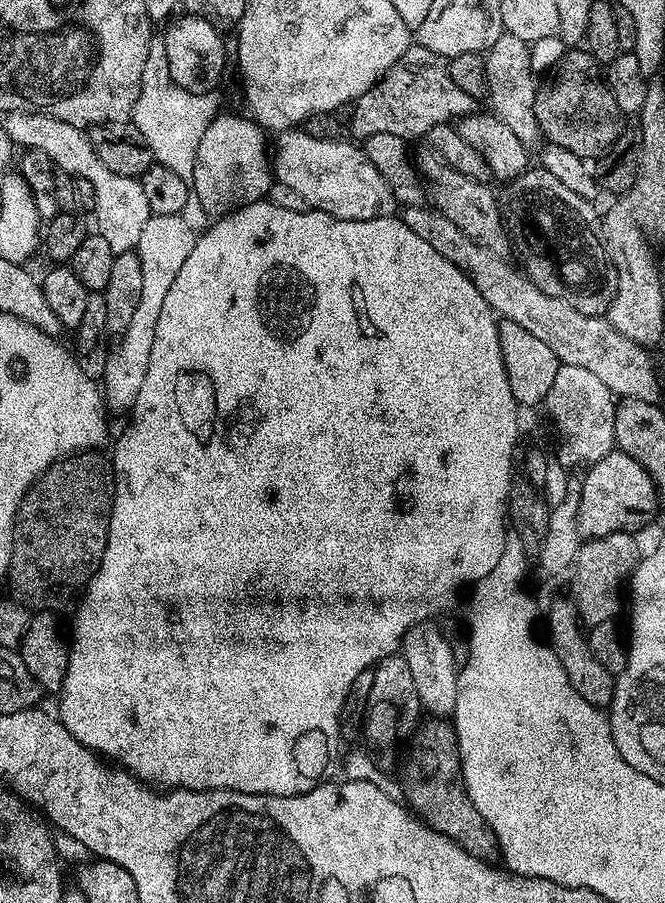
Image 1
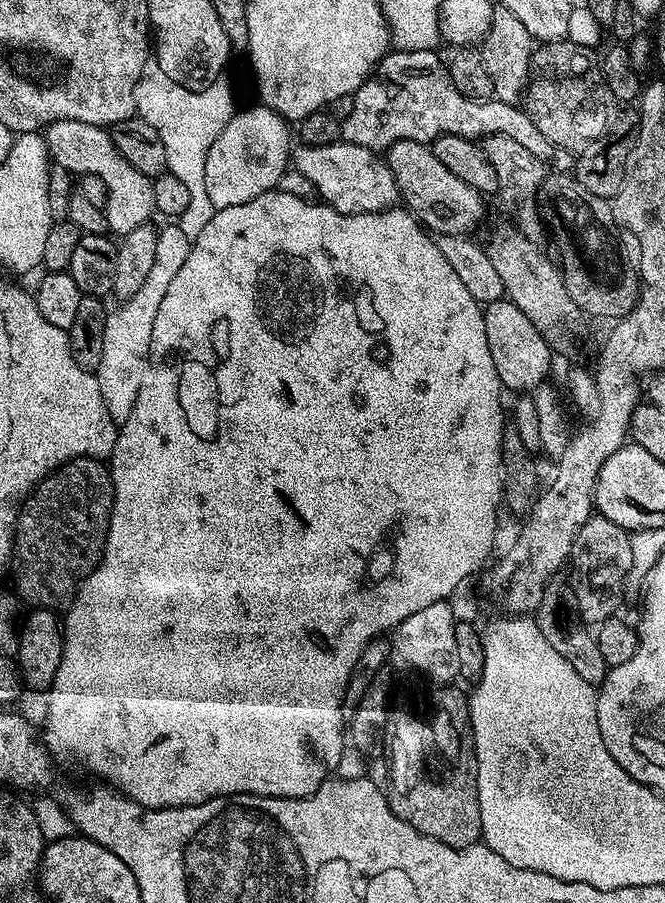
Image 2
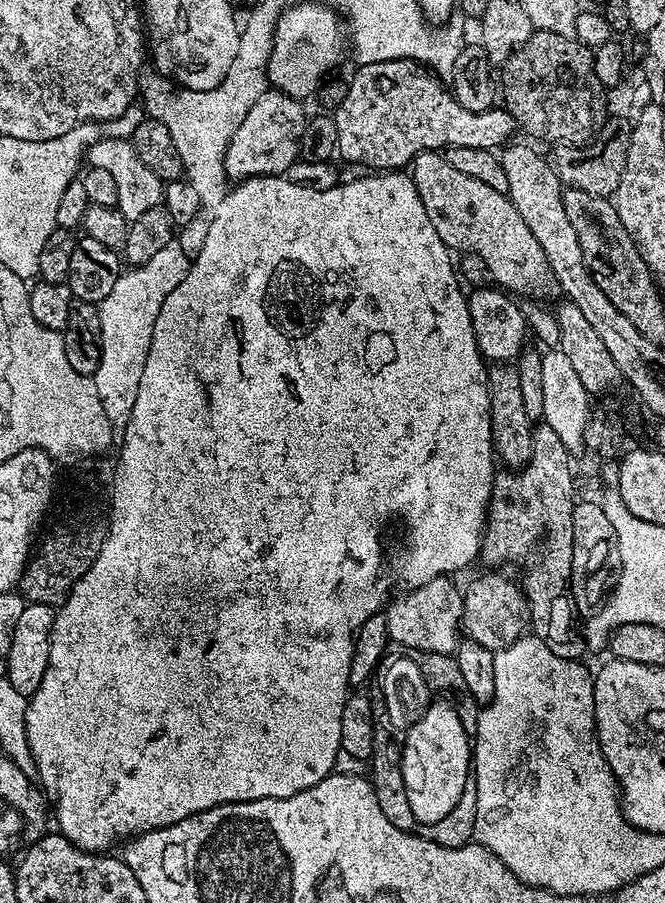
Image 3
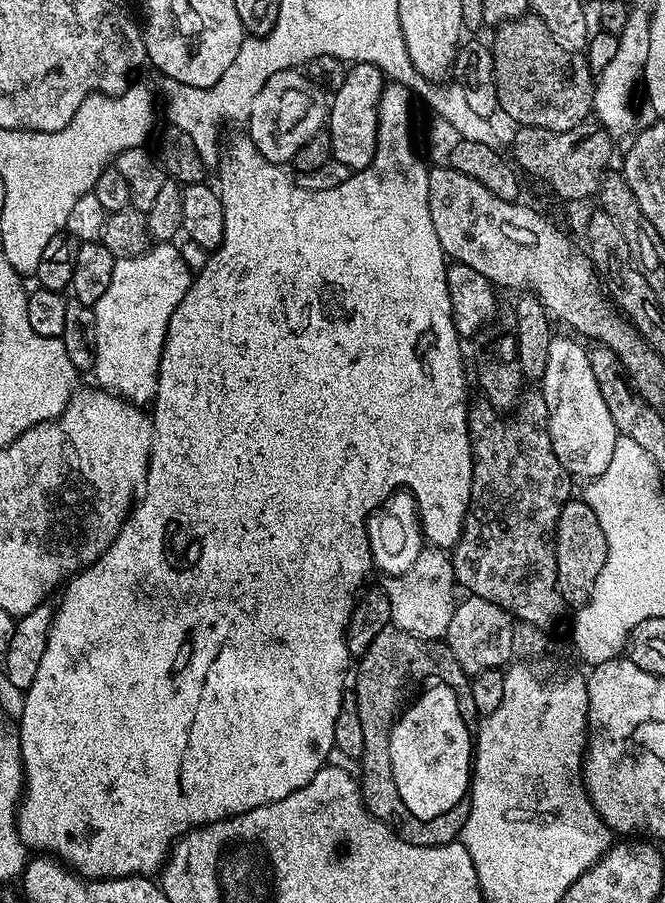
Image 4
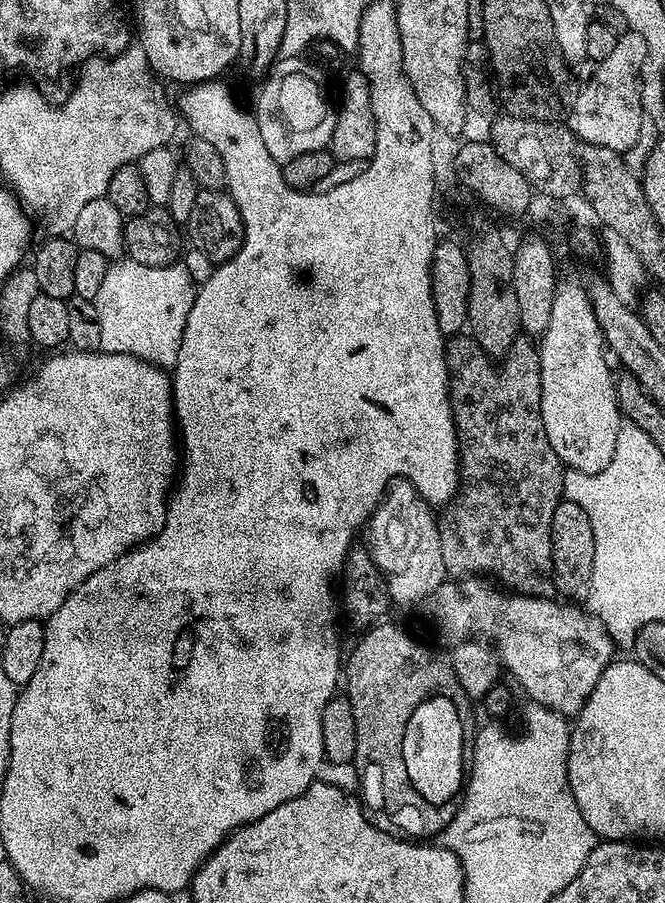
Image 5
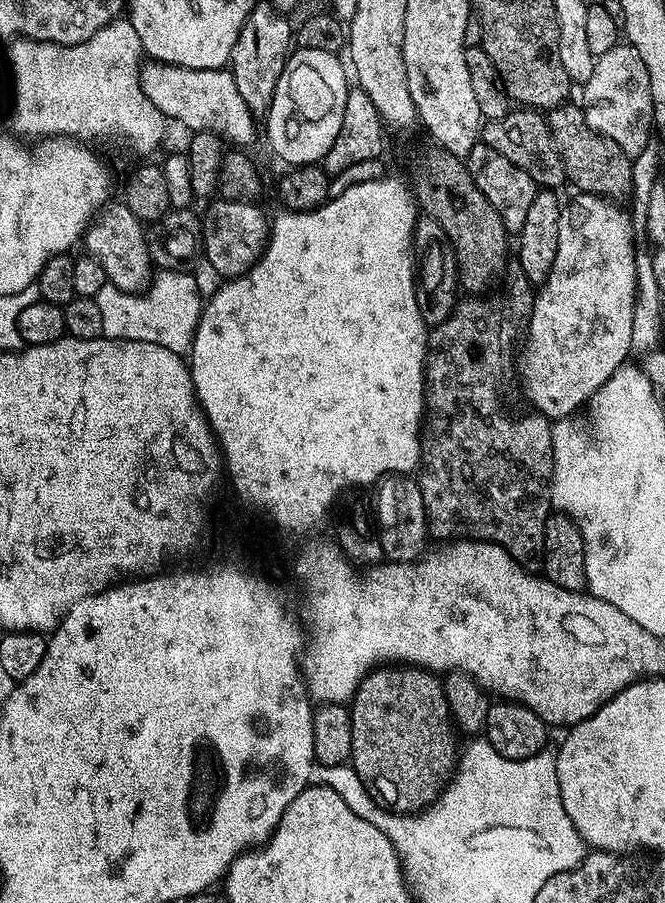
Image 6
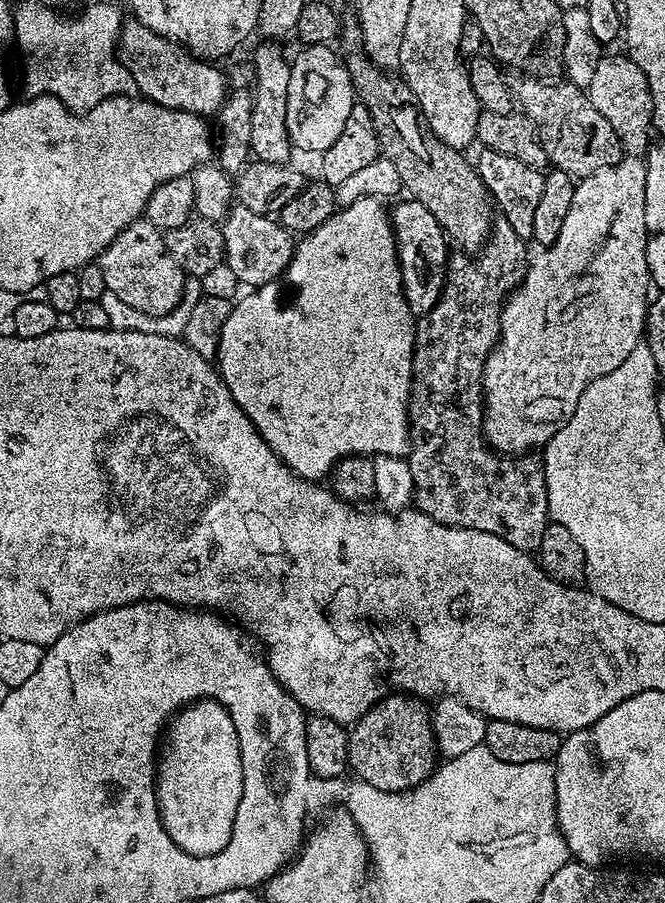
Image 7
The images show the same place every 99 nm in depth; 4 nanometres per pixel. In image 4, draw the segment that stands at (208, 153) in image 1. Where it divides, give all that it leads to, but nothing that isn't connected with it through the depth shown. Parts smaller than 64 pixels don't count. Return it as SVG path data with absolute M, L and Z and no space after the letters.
M287 68L274 74L274 78L258 90L258 98L254 98L254 106L248 112L246 135L262 155L281 166L291 161L302 142L310 142L314 134L321 132L328 119L329 101L316 89L315 82L307 80L302 73Z

